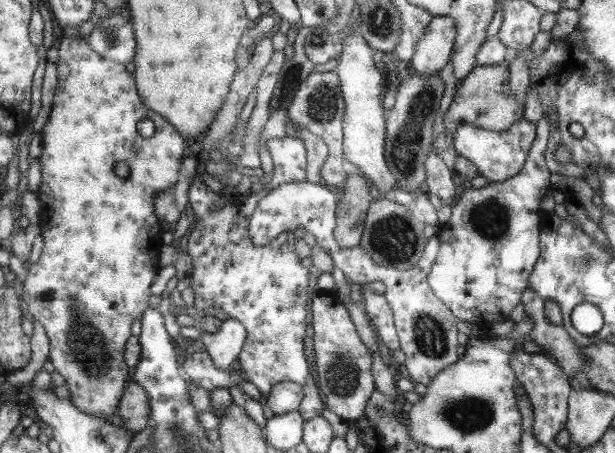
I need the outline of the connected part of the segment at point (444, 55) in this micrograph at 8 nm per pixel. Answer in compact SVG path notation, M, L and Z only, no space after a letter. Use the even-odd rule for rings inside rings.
M450 16L433 17L432 24L425 29L425 36L417 44L416 54L411 60L417 75L437 76L451 60L451 49L456 41L457 28Z

